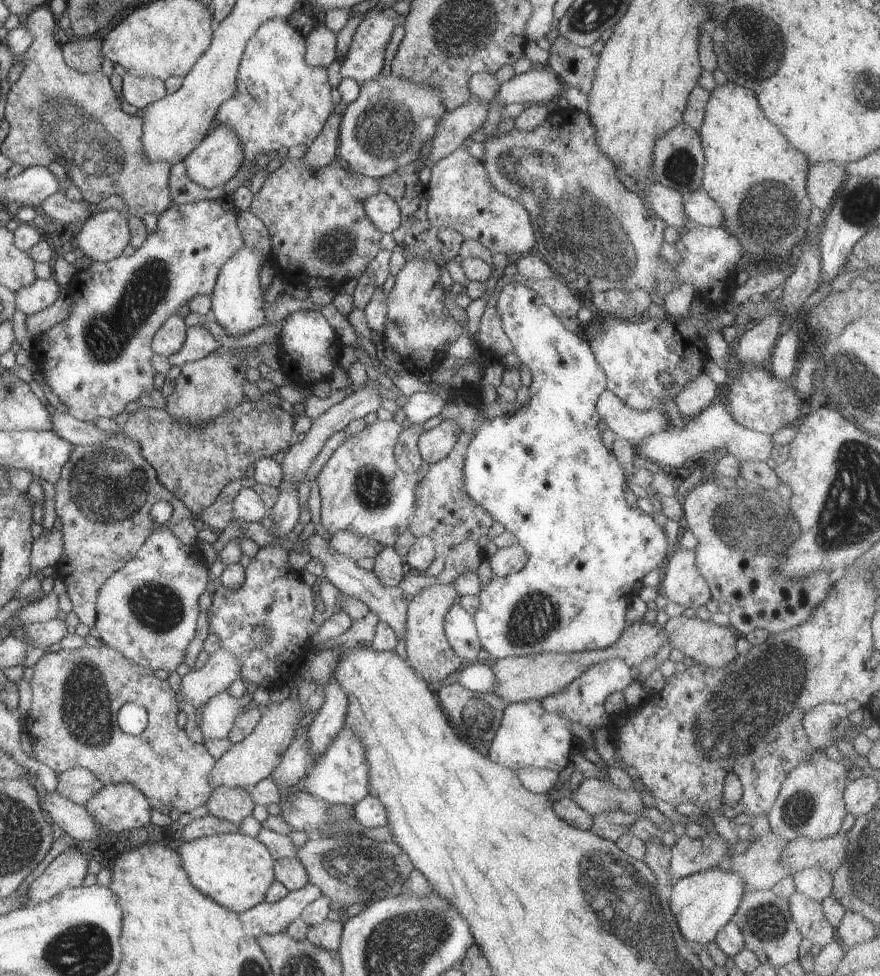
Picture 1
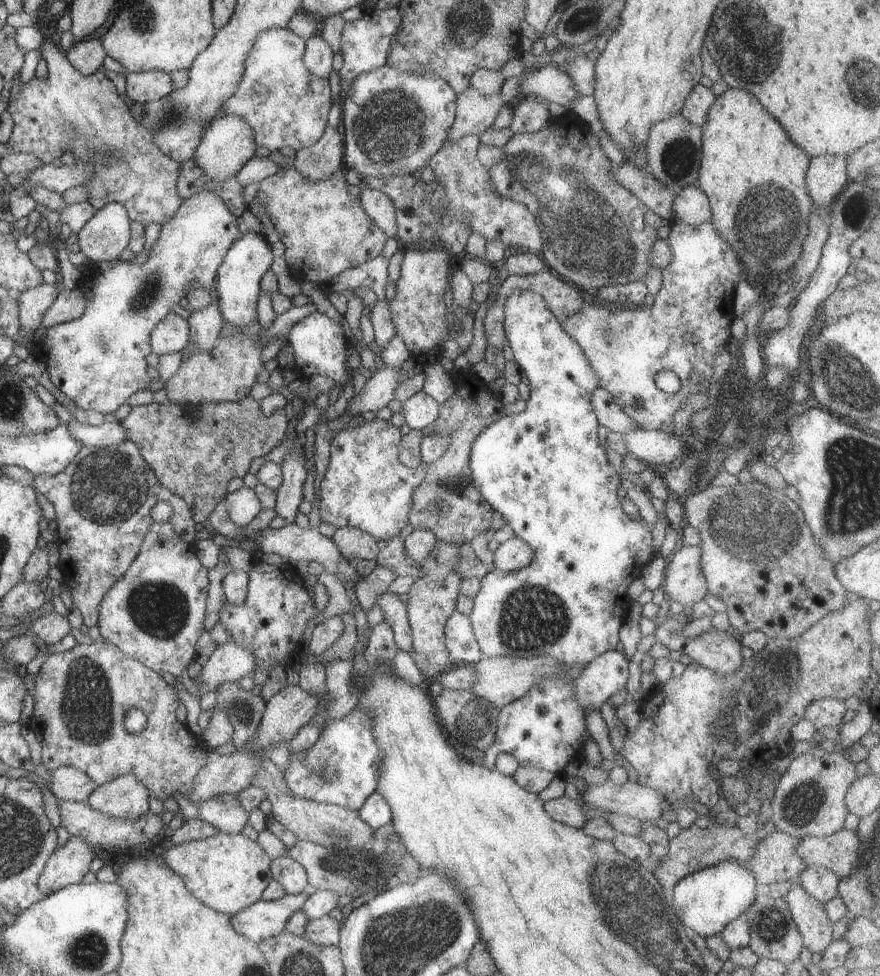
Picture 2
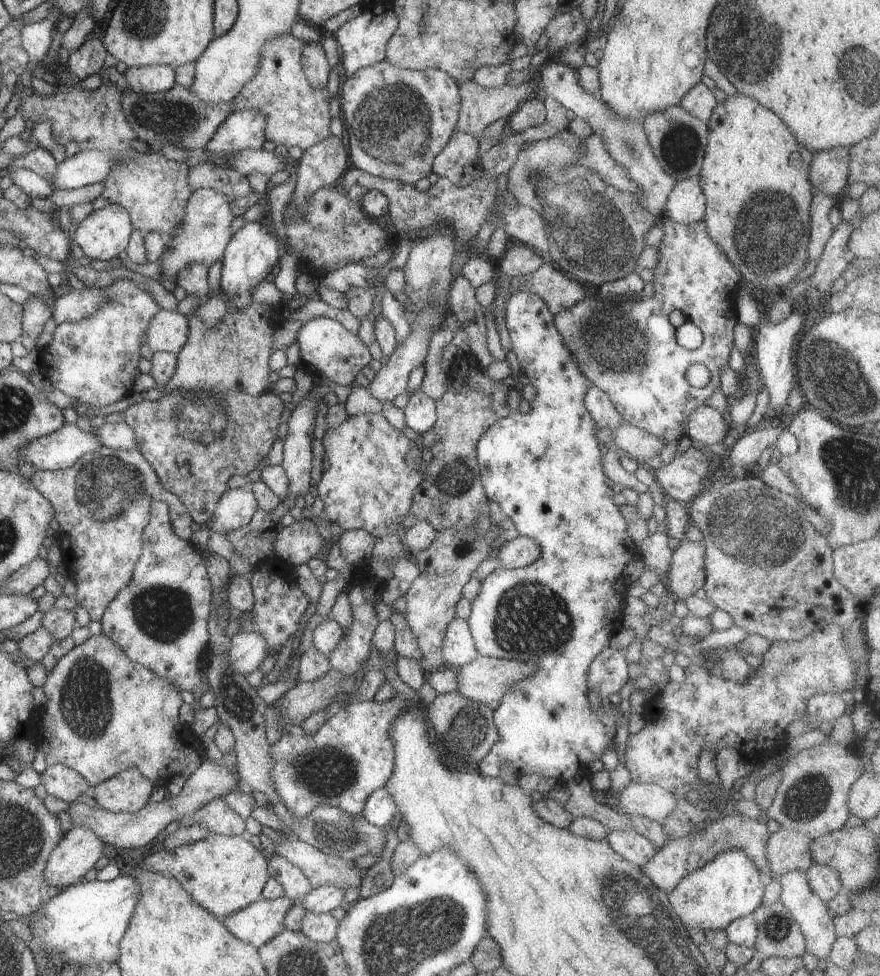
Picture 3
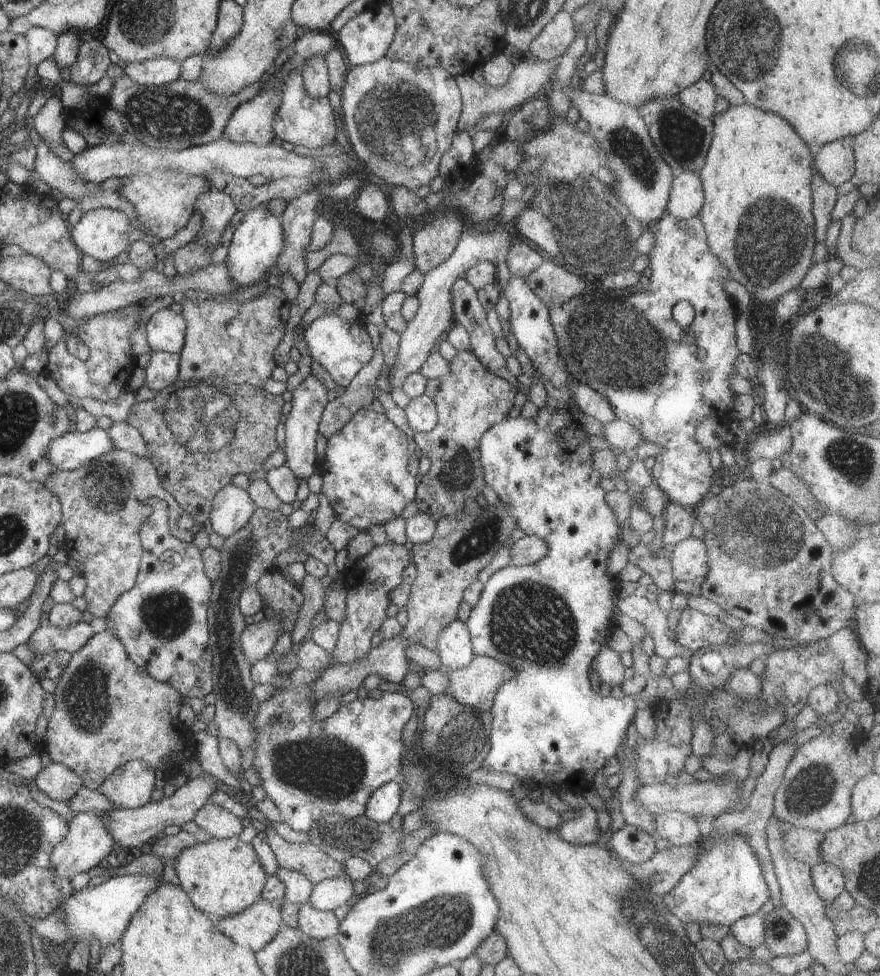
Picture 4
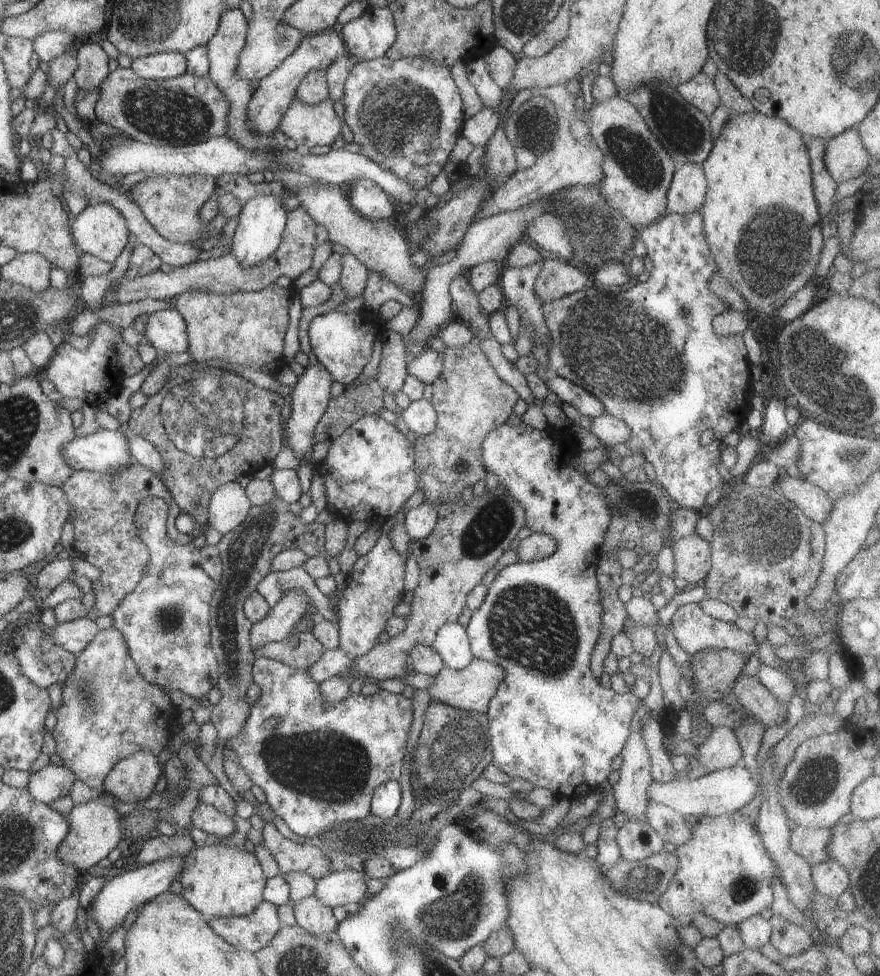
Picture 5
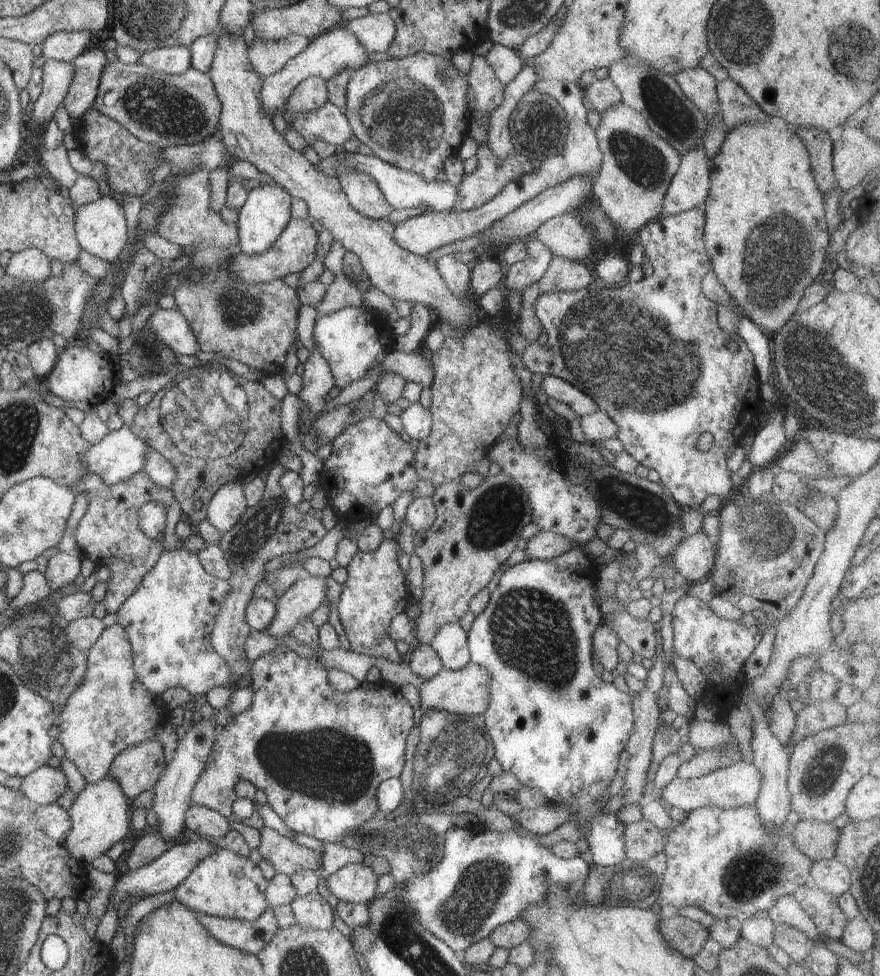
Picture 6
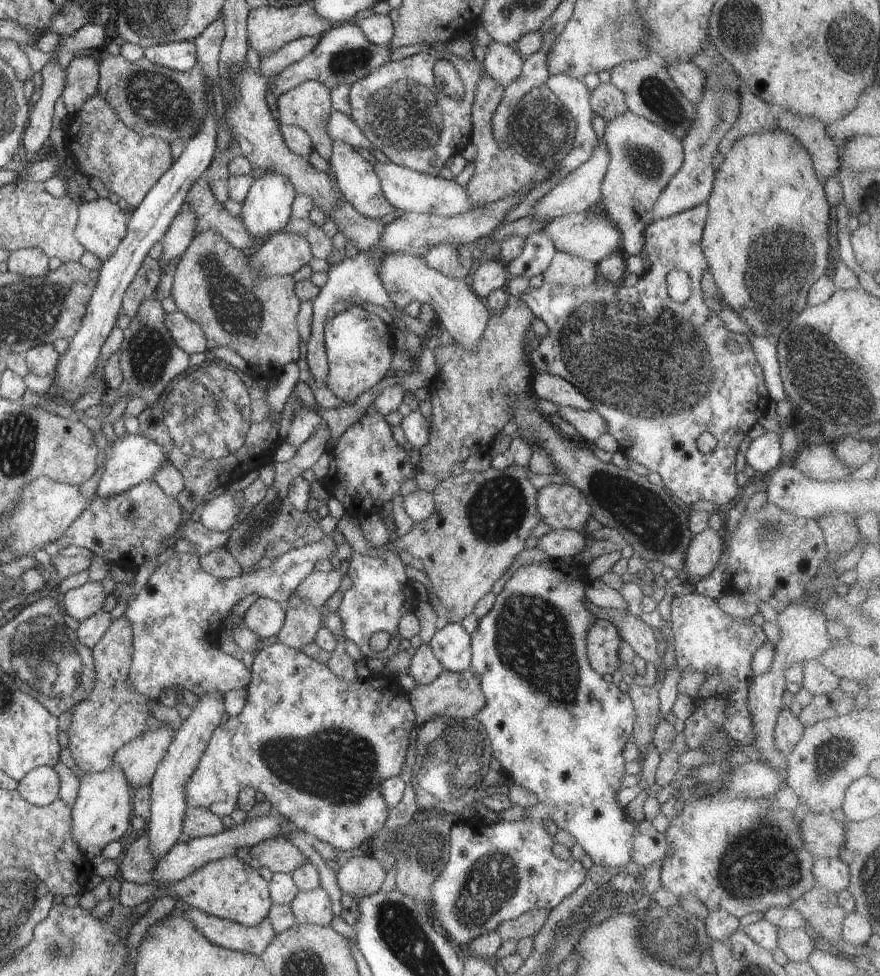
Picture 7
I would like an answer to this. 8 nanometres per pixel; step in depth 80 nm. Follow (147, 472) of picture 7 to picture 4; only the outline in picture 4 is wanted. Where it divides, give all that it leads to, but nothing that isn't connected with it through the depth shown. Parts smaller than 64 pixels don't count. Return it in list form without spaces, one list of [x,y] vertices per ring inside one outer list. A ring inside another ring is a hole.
[[[100,427],[89,431],[68,431],[47,446],[43,457],[60,470],[72,470],[116,449],[110,435]]]

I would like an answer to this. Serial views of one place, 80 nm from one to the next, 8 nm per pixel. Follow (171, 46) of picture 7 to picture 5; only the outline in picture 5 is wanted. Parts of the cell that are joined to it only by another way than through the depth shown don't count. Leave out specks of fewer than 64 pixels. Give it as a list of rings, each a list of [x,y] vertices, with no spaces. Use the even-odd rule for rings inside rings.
[[[158,53],[134,59],[129,68],[144,80],[173,79],[187,72],[187,60],[180,53]]]

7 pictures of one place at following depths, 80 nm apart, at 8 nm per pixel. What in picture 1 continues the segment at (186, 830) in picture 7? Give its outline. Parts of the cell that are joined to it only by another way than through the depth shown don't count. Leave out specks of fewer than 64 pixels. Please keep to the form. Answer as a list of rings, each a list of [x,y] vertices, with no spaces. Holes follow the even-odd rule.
[[[218,787],[209,796],[209,814],[238,825],[252,813],[256,805],[252,801],[249,789]]]

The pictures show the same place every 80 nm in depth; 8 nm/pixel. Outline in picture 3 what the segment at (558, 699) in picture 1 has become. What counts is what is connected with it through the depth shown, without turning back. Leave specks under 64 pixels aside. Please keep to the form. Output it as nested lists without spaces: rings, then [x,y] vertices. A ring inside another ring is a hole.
[[[609,646],[596,655],[587,670],[587,688],[601,698],[619,692],[628,682],[626,650]]]

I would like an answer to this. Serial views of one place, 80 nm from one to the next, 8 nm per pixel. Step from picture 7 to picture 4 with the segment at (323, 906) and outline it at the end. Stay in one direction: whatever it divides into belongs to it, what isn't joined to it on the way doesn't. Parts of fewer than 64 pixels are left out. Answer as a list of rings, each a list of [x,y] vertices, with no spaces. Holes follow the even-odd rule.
[[[310,902],[299,905],[299,929],[316,940],[336,937],[339,921],[332,911],[319,911]]]

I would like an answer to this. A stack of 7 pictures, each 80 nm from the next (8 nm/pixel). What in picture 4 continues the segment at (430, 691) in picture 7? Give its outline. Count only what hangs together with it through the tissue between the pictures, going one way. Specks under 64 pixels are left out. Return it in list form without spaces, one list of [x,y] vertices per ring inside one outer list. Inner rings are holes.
[[[475,655],[470,665],[448,670],[451,683],[446,693],[463,705],[489,711],[497,690],[516,675],[517,670],[509,664]]]

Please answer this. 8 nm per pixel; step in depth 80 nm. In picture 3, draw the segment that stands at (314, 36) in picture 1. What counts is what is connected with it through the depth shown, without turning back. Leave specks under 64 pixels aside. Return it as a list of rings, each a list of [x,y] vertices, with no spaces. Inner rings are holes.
[[[320,41],[305,43],[301,63],[309,83],[314,88],[326,87],[331,66]]]

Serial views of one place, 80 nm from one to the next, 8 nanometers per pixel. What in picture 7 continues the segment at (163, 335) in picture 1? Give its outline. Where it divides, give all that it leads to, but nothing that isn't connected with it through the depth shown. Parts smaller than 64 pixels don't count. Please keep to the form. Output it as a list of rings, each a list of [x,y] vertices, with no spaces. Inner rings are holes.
[[[182,311],[166,313],[163,321],[176,346],[186,354],[192,356],[207,350],[203,328],[190,320]]]

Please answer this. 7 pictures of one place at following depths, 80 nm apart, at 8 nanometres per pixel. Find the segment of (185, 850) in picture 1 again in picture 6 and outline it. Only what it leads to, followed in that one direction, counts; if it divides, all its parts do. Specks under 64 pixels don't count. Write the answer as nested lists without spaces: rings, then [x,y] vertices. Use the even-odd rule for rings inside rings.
[[[221,848],[204,857],[192,869],[192,872],[177,886],[175,900],[185,904],[197,914],[253,921],[269,906],[265,897],[268,885],[269,880],[262,875],[262,870],[252,861],[251,857],[238,855],[227,848]]]

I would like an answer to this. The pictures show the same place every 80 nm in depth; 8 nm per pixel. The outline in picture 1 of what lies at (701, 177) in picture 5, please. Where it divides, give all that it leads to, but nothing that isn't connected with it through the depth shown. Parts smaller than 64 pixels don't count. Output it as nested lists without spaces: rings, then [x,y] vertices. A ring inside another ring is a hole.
[[[703,188],[685,200],[685,211],[692,226],[725,228],[722,207]]]

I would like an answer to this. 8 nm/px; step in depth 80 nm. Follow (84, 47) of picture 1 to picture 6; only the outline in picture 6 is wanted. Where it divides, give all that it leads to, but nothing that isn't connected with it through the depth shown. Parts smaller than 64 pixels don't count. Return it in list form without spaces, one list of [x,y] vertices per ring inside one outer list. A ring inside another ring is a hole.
[[[87,48],[73,60],[75,71],[69,91],[63,100],[70,117],[82,118],[95,101],[99,80],[108,64],[105,50]]]

